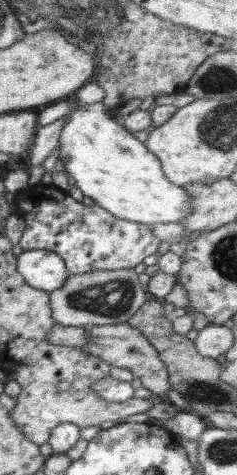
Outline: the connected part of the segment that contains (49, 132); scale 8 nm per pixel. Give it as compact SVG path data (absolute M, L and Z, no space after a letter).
M61 117L46 126L38 126L35 138L33 138L33 144L28 149L29 160L27 162L31 166L42 164L51 152L53 152L53 148L59 146L59 138L61 138L65 122L67 122L67 119Z

